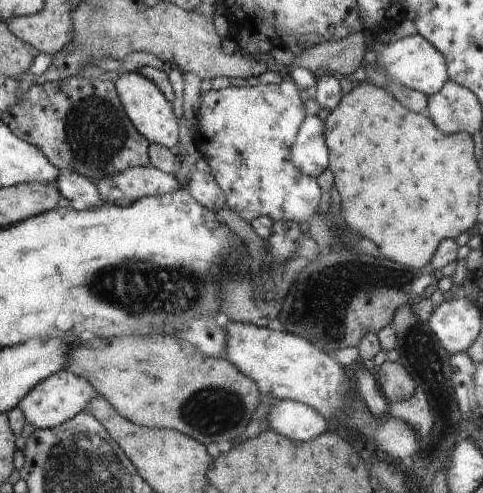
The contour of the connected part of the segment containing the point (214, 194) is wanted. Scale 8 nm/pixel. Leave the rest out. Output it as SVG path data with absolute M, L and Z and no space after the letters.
M196 170L186 185L197 203L201 203L214 213L226 207L227 197L225 191L219 186L211 172Z

